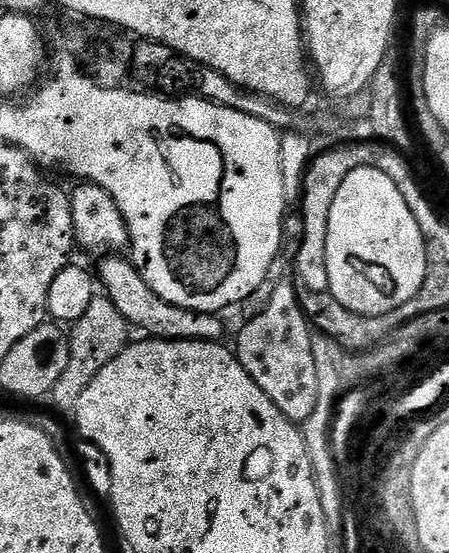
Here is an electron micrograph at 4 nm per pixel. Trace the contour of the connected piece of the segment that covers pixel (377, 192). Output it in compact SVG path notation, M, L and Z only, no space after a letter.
M360 167L347 173L343 185L339 185L339 193L335 193L335 202L331 204L325 248L328 294L356 315L386 315L407 305L407 301L419 293L427 273L425 242L423 233L419 233L419 221L415 221L415 213L407 209L407 201L403 201L399 185L395 185L387 173L374 167Z

